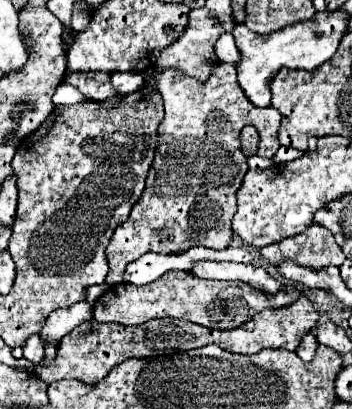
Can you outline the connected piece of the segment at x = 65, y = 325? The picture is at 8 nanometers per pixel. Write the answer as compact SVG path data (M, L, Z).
M80 301L80 303L74 303L66 309L56 309L52 311L42 329L40 329L40 337L44 341L44 359L40 365L50 365L54 359L56 359L56 349L62 341L64 335L68 335L76 325L80 325L82 321L88 321L92 319L92 305Z

